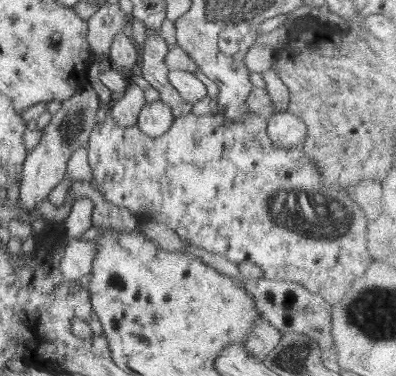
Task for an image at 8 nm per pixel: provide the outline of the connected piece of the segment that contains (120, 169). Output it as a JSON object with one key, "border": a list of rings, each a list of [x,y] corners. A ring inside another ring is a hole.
{"border":[[[188,113],[187,115],[174,118],[172,126],[163,135],[151,137],[144,134],[138,128],[137,124],[132,126],[120,126],[120,124],[115,122],[114,118],[108,114],[104,121],[98,122],[94,129],[92,129],[88,144],[86,145],[88,162],[90,163],[93,177],[98,183],[98,190],[103,194],[104,199],[108,204],[115,206],[115,209],[126,207],[131,211],[132,215],[147,214],[152,217],[152,220],[162,222],[162,224],[166,224],[170,229],[176,231],[182,241],[191,243],[193,246],[199,247],[204,252],[222,254],[222,256],[225,256],[226,260],[235,264],[246,260],[254,262],[254,264],[260,266],[267,279],[288,280],[288,278],[286,278],[288,272],[294,274],[296,283],[298,283],[298,278],[300,278],[302,282],[308,278],[308,282],[306,282],[306,286],[304,287],[310,292],[320,295],[326,300],[326,302],[330,303],[331,306],[336,305],[336,303],[346,295],[346,290],[352,286],[352,283],[365,274],[366,269],[372,262],[369,251],[367,250],[366,214],[358,204],[355,204],[350,192],[346,192],[346,190],[330,190],[330,184],[327,184],[324,181],[324,178],[319,176],[316,162],[314,162],[312,158],[306,157],[301,147],[289,148],[272,144],[267,133],[268,118],[251,113],[248,114],[248,118],[246,118],[244,122],[232,122],[230,125],[230,122],[227,122],[227,120],[228,118],[226,118],[226,123],[222,126],[222,115],[196,115],[194,113]],[[306,186],[316,188],[316,218],[356,218],[356,222],[352,224],[352,230],[346,232],[344,236],[336,238],[336,240],[314,240],[314,238],[300,236],[300,234],[296,234],[296,232],[292,232],[292,230],[288,230],[288,228],[284,228],[284,226],[276,226],[276,224],[272,222],[272,218],[270,218],[270,210],[268,210],[268,202],[270,202],[270,198],[272,198],[274,194],[278,194],[280,190],[284,190],[284,188],[306,188]]]}

